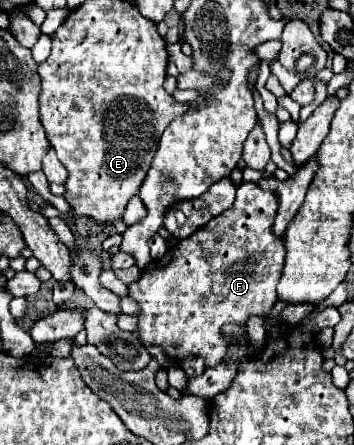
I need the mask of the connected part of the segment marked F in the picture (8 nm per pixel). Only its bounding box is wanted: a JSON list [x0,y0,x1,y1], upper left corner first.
[129,183,285,367]

